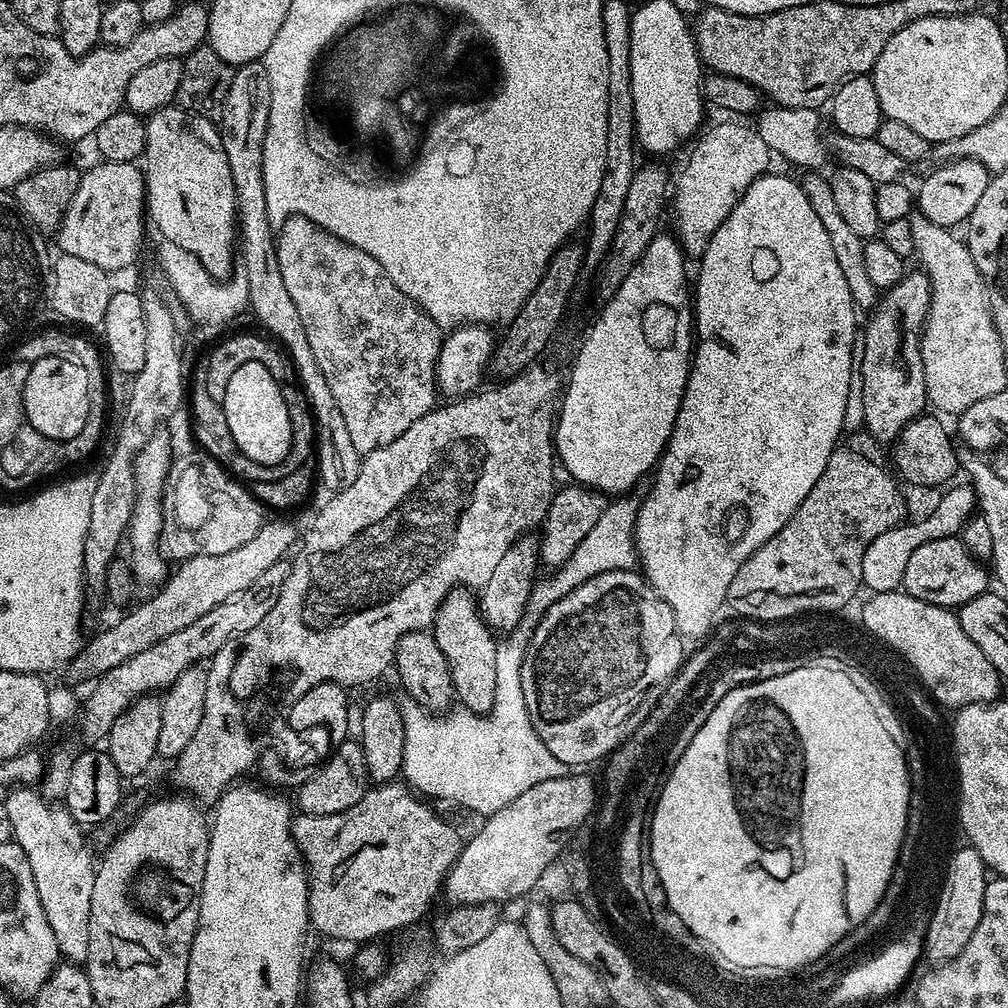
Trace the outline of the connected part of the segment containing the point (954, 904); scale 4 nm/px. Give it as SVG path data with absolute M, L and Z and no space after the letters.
M971 846L963 847L952 857L950 855L947 857L942 883L939 885L938 895L928 918L923 955L936 960L932 962L947 962L962 954L966 942L970 942L970 934L974 934L974 929L982 918L986 866Z

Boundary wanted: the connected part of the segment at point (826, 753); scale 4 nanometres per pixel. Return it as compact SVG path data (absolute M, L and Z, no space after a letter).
M810 666L809 668L800 668L790 670L789 673L778 674L777 677L766 678L765 680L756 680L752 683L741 684L734 687L726 694L728 700L720 703L720 708L715 708L710 718L706 718L704 732L696 735L696 740L690 742L688 756L680 760L680 768L672 775L672 784L664 792L664 801L658 805L656 829L652 832L652 841L656 844L656 861L658 865L659 876L664 876L664 885L666 891L672 896L672 905L678 909L680 916L687 918L688 923L696 927L696 932L706 934L708 940L712 940L714 948L720 948L726 956L733 956L735 965L753 965L755 964L800 964L802 958L811 958L823 950L831 940L838 940L840 932L845 935L852 928L867 918L872 910L877 906L880 896L880 888L884 887L890 880L891 860L898 858L902 853L900 843L904 840L904 831L908 832L910 828L909 803L911 798L910 765L905 760L905 749L898 743L894 737L888 733L886 725L880 721L880 716L876 713L874 705L868 701L868 696L864 693L865 689L860 684L852 681L846 674L837 671L825 670L823 667Z

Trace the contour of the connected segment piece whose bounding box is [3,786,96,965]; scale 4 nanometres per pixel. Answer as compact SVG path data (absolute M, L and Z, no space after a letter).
M16 786L3 797L6 802L6 814L10 818L12 840L27 854L30 871L34 874L34 886L38 886L38 902L42 902L42 914L54 930L54 939L58 941L58 950L65 961L83 965L90 950L90 897L94 895L96 864L88 844L84 841L85 829L76 823L68 809L59 803L41 796L32 786Z

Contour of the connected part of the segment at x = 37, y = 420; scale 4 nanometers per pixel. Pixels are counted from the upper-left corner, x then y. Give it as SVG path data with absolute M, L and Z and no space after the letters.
M42 356L31 361L24 378L24 416L38 434L51 440L69 440L86 426L90 394L86 390L86 370L65 356Z

